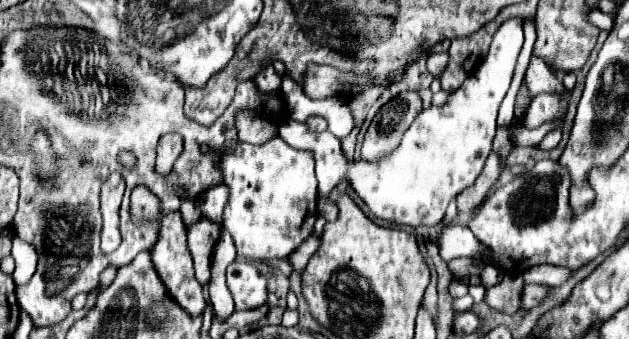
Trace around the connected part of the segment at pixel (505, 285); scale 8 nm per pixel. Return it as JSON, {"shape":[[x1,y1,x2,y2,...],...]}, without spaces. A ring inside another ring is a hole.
{"shape":[[520,273,516,275,504,275,502,283,490,287,486,291,486,303,492,309,498,309,502,313,514,315,520,311,520,295,524,287,524,277]]}

